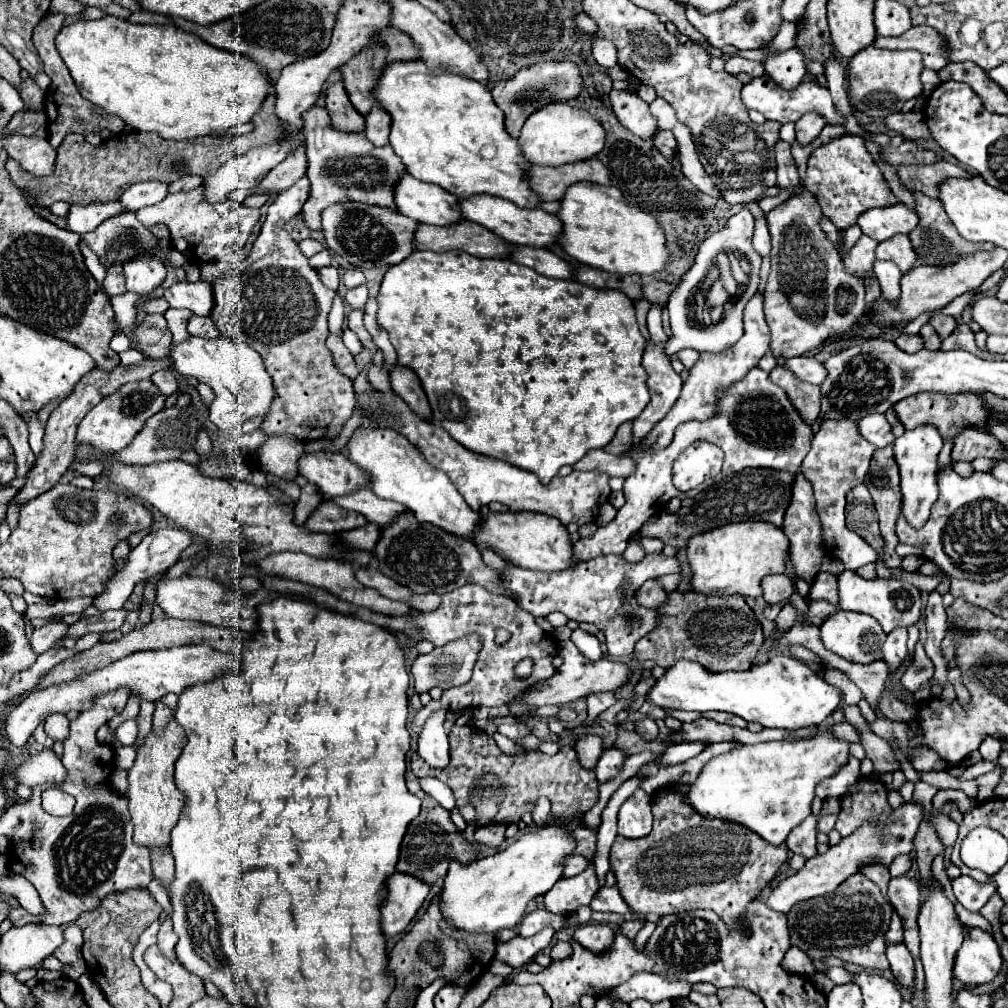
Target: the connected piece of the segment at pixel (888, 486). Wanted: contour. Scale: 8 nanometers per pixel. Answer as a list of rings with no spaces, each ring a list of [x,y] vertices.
[[[888,445],[886,449],[878,449],[874,453],[874,459],[872,459],[872,465],[870,465],[870,473],[864,481],[864,485],[868,487],[872,499],[874,499],[874,505],[876,505],[876,511],[878,511],[878,517],[880,517],[880,531],[882,531],[882,537],[884,537],[884,549],[880,553],[880,559],[886,567],[900,567],[902,559],[898,557],[896,553],[896,545],[898,545],[898,537],[896,537],[896,521],[898,521],[898,515],[900,515],[900,505],[902,505],[902,493],[900,493],[900,475],[898,475],[898,465],[894,461],[894,453],[892,453],[892,445]]]

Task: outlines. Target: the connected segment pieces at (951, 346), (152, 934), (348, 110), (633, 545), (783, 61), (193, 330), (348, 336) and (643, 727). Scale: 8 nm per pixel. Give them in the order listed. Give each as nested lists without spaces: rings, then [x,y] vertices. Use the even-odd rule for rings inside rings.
[[[960,323],[960,325],[956,327],[956,331],[954,331],[948,339],[942,341],[940,349],[943,351],[962,350],[977,356],[985,355],[985,353],[976,347],[974,333],[970,331],[970,327],[968,327],[966,323]]]
[[[154,923],[154,927],[148,927],[142,935],[140,935],[140,941],[136,943],[134,947],[134,963],[140,967],[140,963],[144,963],[142,955],[146,951],[146,947],[154,945],[156,943],[156,935],[158,935],[158,929],[160,929],[160,923]]]
[[[332,83],[326,89],[326,109],[330,113],[332,125],[342,131],[364,131],[364,117],[354,109],[344,89],[344,83]]]
[[[630,541],[623,553],[624,559],[629,563],[636,563],[641,561],[645,557],[646,553],[644,549],[639,545],[637,541]]]
[[[796,48],[784,53],[768,53],[762,61],[766,75],[780,81],[786,89],[794,89],[806,77],[805,57]]]
[[[192,315],[188,319],[188,333],[192,337],[204,337],[204,339],[218,339],[220,337],[220,333],[210,317],[198,317],[198,315]]]
[[[344,327],[344,345],[350,349],[350,353],[360,353],[362,351],[362,343],[356,337],[356,333],[352,333],[348,327]]]
[[[646,717],[646,719],[642,719],[642,721],[636,723],[636,733],[642,739],[646,739],[646,741],[656,741],[658,739],[658,725],[656,725],[654,719]]]

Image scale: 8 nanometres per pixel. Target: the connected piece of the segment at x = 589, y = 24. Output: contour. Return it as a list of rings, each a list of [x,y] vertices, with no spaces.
[[[584,12],[577,14],[574,17],[576,26],[584,33],[592,34],[598,31],[598,25]]]

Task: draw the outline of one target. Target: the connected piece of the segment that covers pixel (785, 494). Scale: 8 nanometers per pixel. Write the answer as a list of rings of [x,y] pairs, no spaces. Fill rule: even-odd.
[[[748,469],[734,475],[728,475],[716,483],[710,483],[702,493],[694,497],[692,507],[682,507],[678,513],[660,513],[650,517],[640,529],[642,537],[658,537],[666,545],[686,549],[690,537],[738,521],[768,521],[776,527],[782,527],[784,513],[792,499],[792,483],[796,475],[776,469]]]

